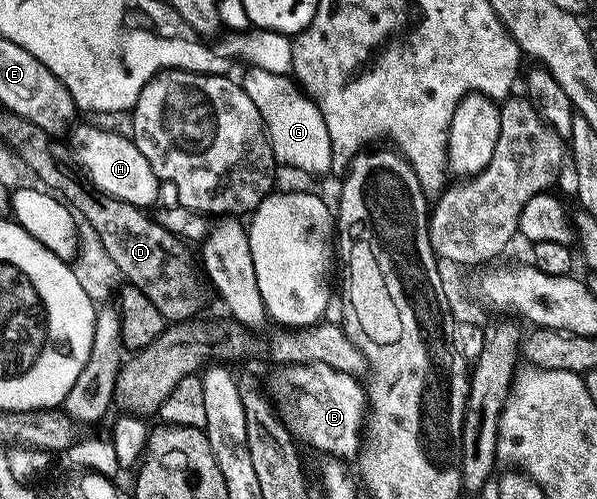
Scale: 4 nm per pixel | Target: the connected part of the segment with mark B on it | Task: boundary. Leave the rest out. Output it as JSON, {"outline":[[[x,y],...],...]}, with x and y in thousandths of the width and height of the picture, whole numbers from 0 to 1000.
{"outline":[[[544,727],[491,731],[486,733],[484,747],[487,747],[487,780],[494,786],[494,828],[501,834],[501,852],[508,858],[516,888],[524,898],[548,908],[541,912],[554,920],[600,918],[611,884],[611,846],[618,836],[615,784],[603,758],[586,756],[571,743],[558,743],[558,735],[544,735]]]}

